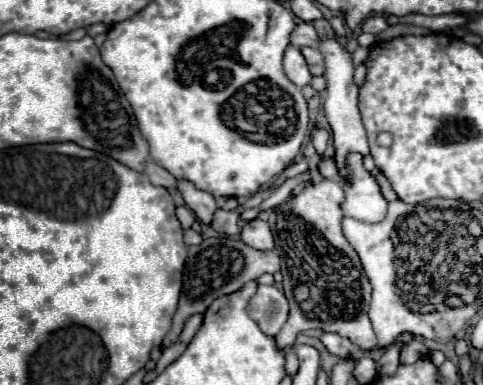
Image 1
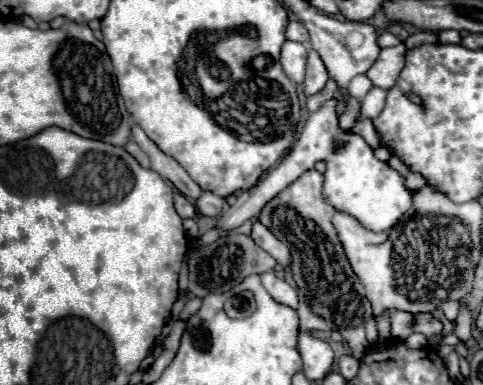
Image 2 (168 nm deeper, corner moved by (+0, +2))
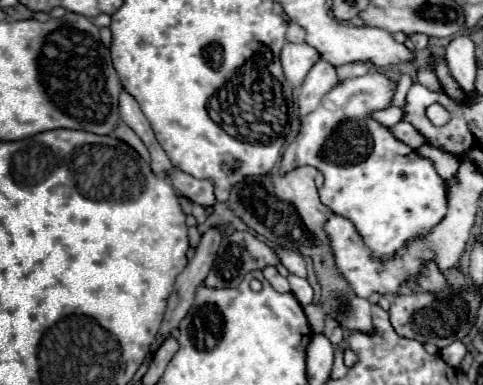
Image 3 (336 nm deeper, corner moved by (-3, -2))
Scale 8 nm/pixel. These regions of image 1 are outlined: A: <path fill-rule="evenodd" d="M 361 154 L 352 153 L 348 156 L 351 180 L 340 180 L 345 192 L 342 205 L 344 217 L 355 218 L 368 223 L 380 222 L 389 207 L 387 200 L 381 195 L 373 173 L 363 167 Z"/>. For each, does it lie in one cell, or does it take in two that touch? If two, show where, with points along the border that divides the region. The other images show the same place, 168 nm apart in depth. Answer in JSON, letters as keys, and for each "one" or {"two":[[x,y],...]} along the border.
{"A":"one"}

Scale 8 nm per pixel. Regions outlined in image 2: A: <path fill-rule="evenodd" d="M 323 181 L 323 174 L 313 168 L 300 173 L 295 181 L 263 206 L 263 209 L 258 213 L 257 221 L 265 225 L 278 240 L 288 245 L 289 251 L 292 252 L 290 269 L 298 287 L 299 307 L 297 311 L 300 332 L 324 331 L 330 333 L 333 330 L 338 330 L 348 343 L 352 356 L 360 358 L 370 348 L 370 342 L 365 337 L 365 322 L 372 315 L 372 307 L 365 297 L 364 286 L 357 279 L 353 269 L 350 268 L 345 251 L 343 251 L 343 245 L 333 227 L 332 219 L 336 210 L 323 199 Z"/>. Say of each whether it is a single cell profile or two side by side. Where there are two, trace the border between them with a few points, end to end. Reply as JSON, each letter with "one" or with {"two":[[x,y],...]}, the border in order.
{"A":"one"}

